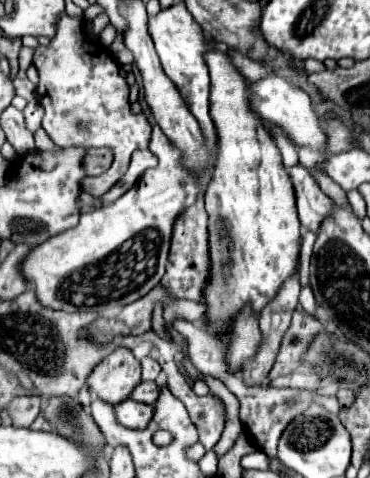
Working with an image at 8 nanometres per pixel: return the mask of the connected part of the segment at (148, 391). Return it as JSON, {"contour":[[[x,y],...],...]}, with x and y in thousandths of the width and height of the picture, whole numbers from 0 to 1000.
{"contour":[[[376,799],[376,808],[365,808],[365,816],[354,820],[354,837],[386,845],[419,845],[424,828],[430,828],[430,812],[419,799]]]}

